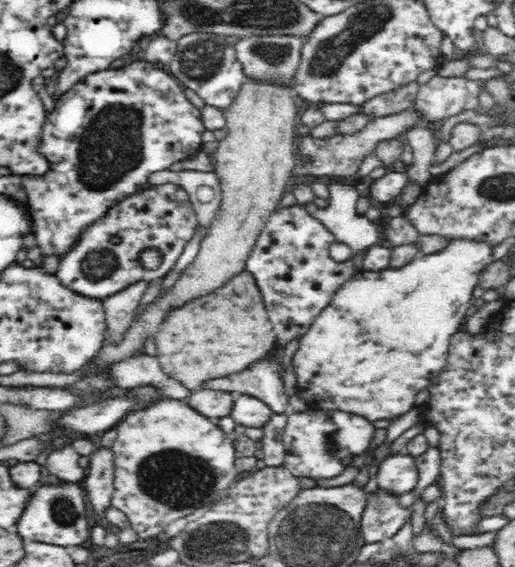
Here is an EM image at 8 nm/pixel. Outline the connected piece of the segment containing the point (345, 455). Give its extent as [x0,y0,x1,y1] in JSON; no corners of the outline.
[282,411,374,479]

